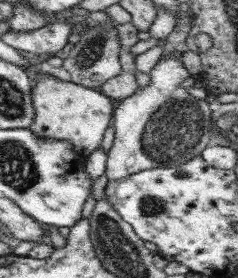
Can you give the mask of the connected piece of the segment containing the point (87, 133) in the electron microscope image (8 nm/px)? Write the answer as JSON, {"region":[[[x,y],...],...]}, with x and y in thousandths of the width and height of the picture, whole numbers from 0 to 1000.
{"region":[[[160,259],[139,277],[139,378],[151,392],[151,424],[126,464],[185,500],[202,493],[303,514],[311,543],[353,568],[378,565],[403,536],[420,536],[454,457],[471,453],[492,367],[420,324],[269,291],[223,270]]]}

